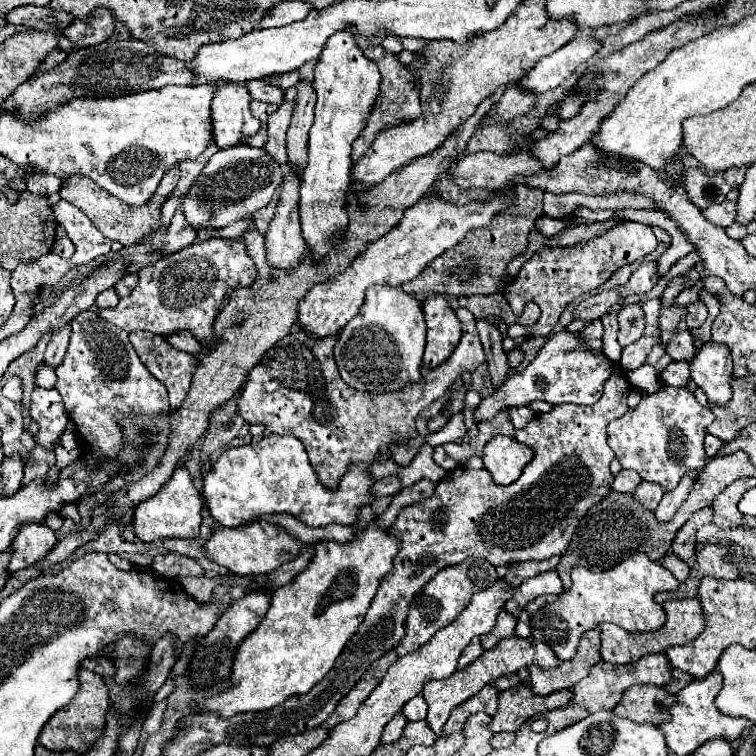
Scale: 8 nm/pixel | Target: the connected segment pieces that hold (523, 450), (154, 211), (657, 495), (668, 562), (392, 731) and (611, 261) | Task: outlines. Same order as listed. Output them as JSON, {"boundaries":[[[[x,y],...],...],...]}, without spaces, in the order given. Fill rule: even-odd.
{"boundaries":[[[[493,436],[483,448],[483,464],[491,472],[493,482],[511,484],[521,476],[533,452],[511,436]]],[[[171,168],[169,172],[165,172],[165,176],[161,178],[159,188],[157,192],[151,196],[149,204],[143,204],[139,208],[133,208],[121,200],[117,200],[115,196],[109,196],[109,192],[105,192],[103,188],[99,188],[93,180],[85,178],[85,176],[69,176],[63,180],[61,184],[61,198],[65,198],[67,202],[75,204],[77,208],[81,208],[89,220],[93,220],[93,224],[111,240],[117,240],[121,242],[123,246],[129,246],[129,244],[135,244],[139,238],[151,234],[157,226],[159,226],[159,208],[163,204],[163,200],[175,190],[175,184],[177,184],[177,178],[179,178],[179,170],[177,168]]],[[[643,480],[643,482],[635,488],[633,496],[635,496],[637,500],[641,500],[641,504],[645,504],[649,510],[653,510],[653,508],[657,508],[657,504],[661,502],[663,492],[665,492],[665,490],[663,490],[659,484],[649,484],[647,480]]],[[[668,553],[663,558],[663,566],[679,580],[679,582],[683,582],[687,579],[687,576],[689,576],[690,567],[688,564],[682,560],[679,560],[677,556],[675,556],[673,553]]],[[[397,712],[397,714],[393,716],[393,720],[383,728],[381,742],[383,742],[383,744],[391,744],[391,742],[395,742],[395,740],[401,736],[401,732],[403,732],[403,726],[405,726],[405,724],[407,724],[405,716],[403,716],[401,712]]],[[[623,220],[619,224],[615,224],[613,228],[609,228],[607,232],[581,242],[581,244],[573,244],[573,246],[555,246],[555,248],[541,248],[537,250],[531,260],[527,260],[515,282],[511,286],[507,286],[504,297],[509,302],[514,314],[521,316],[524,306],[528,302],[535,302],[541,308],[541,318],[533,324],[533,326],[521,326],[519,322],[511,324],[507,328],[507,336],[509,338],[529,338],[529,336],[549,336],[551,330],[555,328],[563,308],[573,302],[577,296],[585,294],[585,292],[593,292],[597,290],[603,282],[609,280],[609,276],[625,266],[631,264],[639,258],[645,258],[647,254],[651,254],[657,248],[657,238],[653,234],[653,230],[645,224],[639,222],[631,222],[631,220]]]]}

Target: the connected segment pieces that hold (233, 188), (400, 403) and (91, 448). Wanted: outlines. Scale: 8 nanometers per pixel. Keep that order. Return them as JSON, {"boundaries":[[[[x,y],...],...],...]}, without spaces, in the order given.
{"boundaries":[[[[241,144],[235,148],[219,150],[217,154],[211,156],[205,168],[193,178],[189,190],[179,198],[179,208],[185,214],[185,222],[189,222],[195,230],[201,228],[219,230],[267,206],[275,190],[279,188],[281,178],[283,168],[261,148]]],[[[459,308],[457,318],[461,320],[463,336],[455,352],[441,366],[429,370],[421,382],[409,384],[403,390],[389,394],[359,392],[345,384],[333,358],[337,336],[313,340],[313,336],[297,326],[273,348],[269,348],[261,362],[249,372],[245,382],[247,388],[243,386],[241,398],[237,400],[237,414],[247,424],[259,422],[273,434],[291,434],[299,438],[309,454],[313,470],[327,488],[337,488],[341,476],[345,476],[345,470],[353,462],[365,462],[367,472],[375,480],[397,474],[405,488],[413,486],[421,478],[439,482],[447,472],[437,466],[433,458],[431,470],[397,470],[395,460],[383,458],[379,448],[389,446],[399,438],[409,438],[409,432],[415,428],[417,414],[441,398],[451,388],[451,384],[461,378],[463,372],[475,372],[475,368],[485,360],[475,330],[475,316],[467,308]]],[[[95,308],[79,312],[71,320],[71,328],[73,328],[73,334],[71,334],[67,354],[63,358],[63,364],[55,368],[55,374],[57,374],[55,390],[61,394],[65,412],[75,426],[77,440],[83,450],[83,464],[97,468],[99,464],[97,460],[101,462],[113,460],[123,450],[123,428],[119,426],[115,416],[129,414],[129,416],[151,416],[153,418],[153,416],[168,413],[170,408],[167,388],[141,364],[135,348],[129,344],[129,334],[123,328],[117,328],[105,322]]]]}

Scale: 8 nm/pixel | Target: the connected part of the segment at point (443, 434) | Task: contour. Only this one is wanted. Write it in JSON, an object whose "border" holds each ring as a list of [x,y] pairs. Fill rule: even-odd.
{"border":[[[461,410],[461,412],[451,416],[451,420],[445,424],[445,428],[429,434],[427,442],[431,446],[439,446],[439,444],[445,444],[445,442],[455,442],[457,438],[463,438],[465,434],[467,434],[467,426],[465,426],[465,418],[463,418],[463,410]]]}

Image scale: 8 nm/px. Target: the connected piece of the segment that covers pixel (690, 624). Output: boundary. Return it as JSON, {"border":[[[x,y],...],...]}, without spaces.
{"border":[[[683,598],[683,600],[669,600],[663,604],[663,610],[667,614],[667,622],[661,630],[655,632],[627,632],[615,624],[599,624],[601,630],[601,658],[613,664],[631,664],[637,662],[643,654],[659,654],[665,652],[671,646],[679,646],[679,644],[687,644],[691,640],[695,640],[701,630],[703,630],[703,612],[701,612],[701,604],[697,598]]]}

